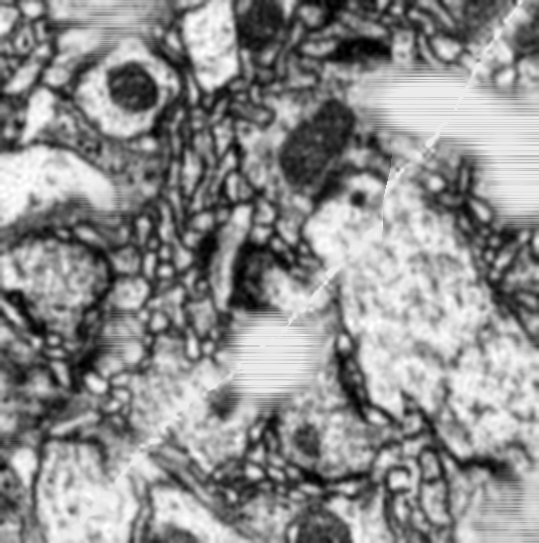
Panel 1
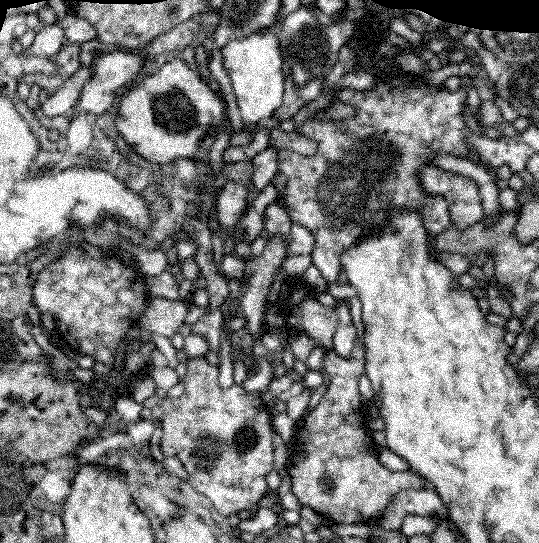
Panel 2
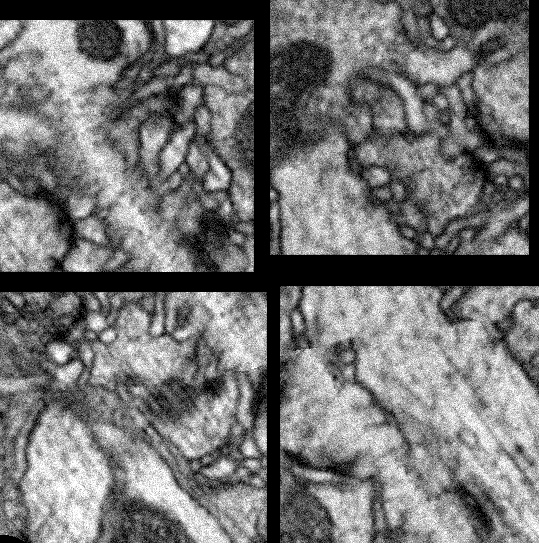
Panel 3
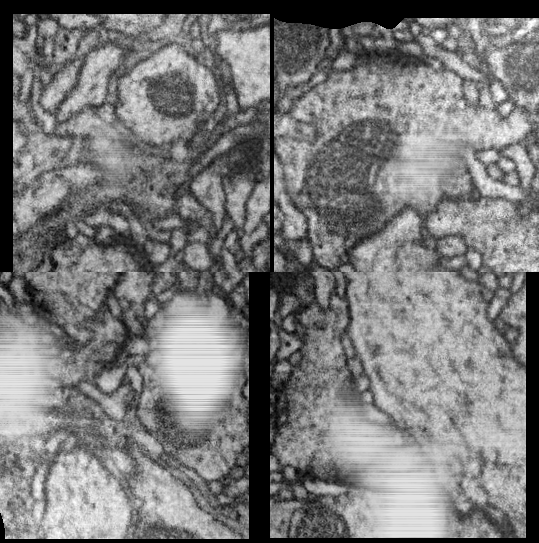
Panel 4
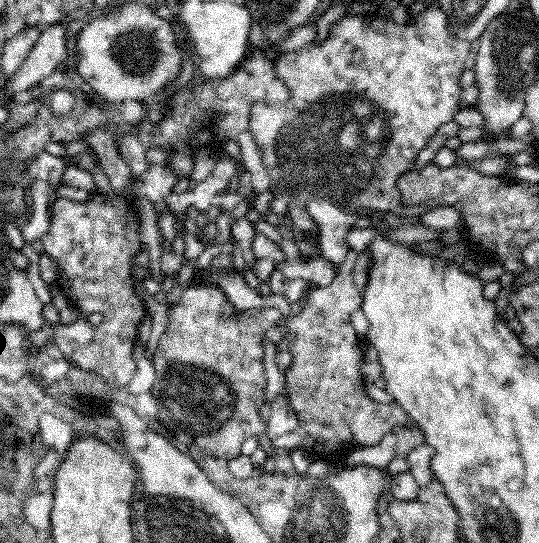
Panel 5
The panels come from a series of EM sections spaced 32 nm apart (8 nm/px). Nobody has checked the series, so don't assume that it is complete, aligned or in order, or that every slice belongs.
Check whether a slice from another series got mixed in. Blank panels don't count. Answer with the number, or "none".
none

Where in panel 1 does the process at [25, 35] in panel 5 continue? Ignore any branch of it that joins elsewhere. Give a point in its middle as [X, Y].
[29, 71]

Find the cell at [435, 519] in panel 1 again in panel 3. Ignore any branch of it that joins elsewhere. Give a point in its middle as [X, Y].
[412, 538]

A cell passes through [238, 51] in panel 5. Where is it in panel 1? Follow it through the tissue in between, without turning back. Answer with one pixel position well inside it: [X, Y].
[211, 35]

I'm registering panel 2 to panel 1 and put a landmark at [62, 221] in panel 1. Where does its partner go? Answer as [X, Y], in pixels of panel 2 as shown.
[100, 244]

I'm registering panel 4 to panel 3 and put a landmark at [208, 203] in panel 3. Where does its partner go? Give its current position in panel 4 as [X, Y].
[288, 252]

